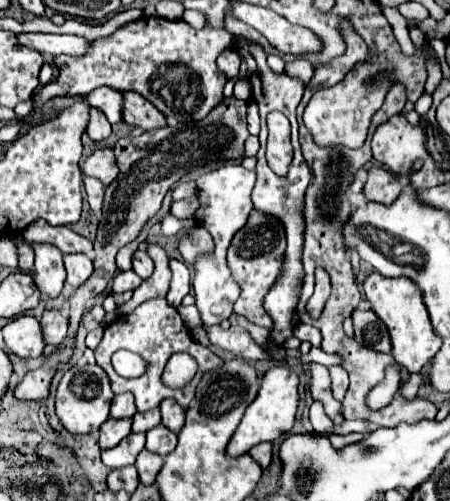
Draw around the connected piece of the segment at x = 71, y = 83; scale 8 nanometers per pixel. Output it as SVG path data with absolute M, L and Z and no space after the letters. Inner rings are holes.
M141 17L123 29L117 29L107 39L97 39L87 55L83 57L71 57L71 55L59 55L55 57L55 65L59 69L59 77L45 85L37 95L37 107L41 107L45 101L49 101L55 95L87 95L97 87L113 87L117 91L137 91L147 101L151 101L169 121L179 123L191 123L201 121L207 117L207 113L213 109L213 105L219 105L223 101L223 87L225 87L225 75L217 69L215 59L221 51L233 45L233 35L225 29L193 29L185 21L169 21L161 17Z

